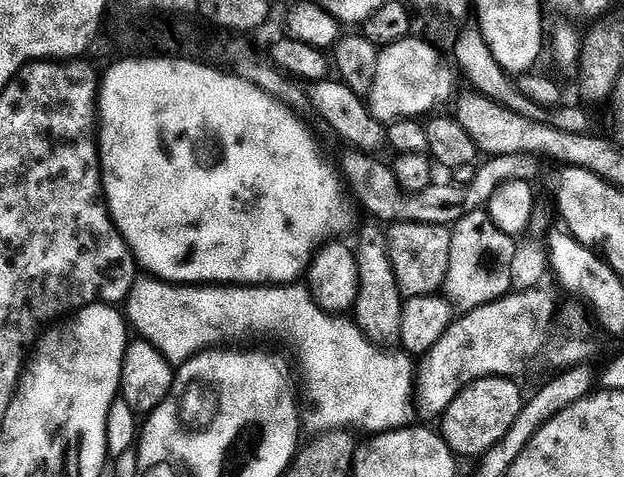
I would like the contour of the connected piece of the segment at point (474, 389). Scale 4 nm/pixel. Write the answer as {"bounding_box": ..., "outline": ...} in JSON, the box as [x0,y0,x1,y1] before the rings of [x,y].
{"bounding_box":[438,377,524,457],"outline":[[[486,377],[468,384],[450,403],[441,417],[438,430],[457,457],[485,455],[504,438],[513,426],[524,405],[524,397],[515,379]]]}

